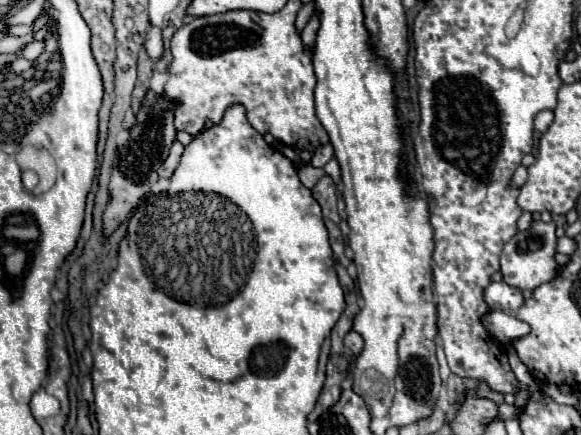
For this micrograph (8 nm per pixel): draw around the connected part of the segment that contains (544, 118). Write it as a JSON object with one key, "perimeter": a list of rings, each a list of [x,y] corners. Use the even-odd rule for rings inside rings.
{"perimeter":[[[552,111],[540,112],[534,120],[535,130],[540,133],[545,132],[545,130],[551,125],[551,122],[553,122],[553,119],[554,114]]]}

